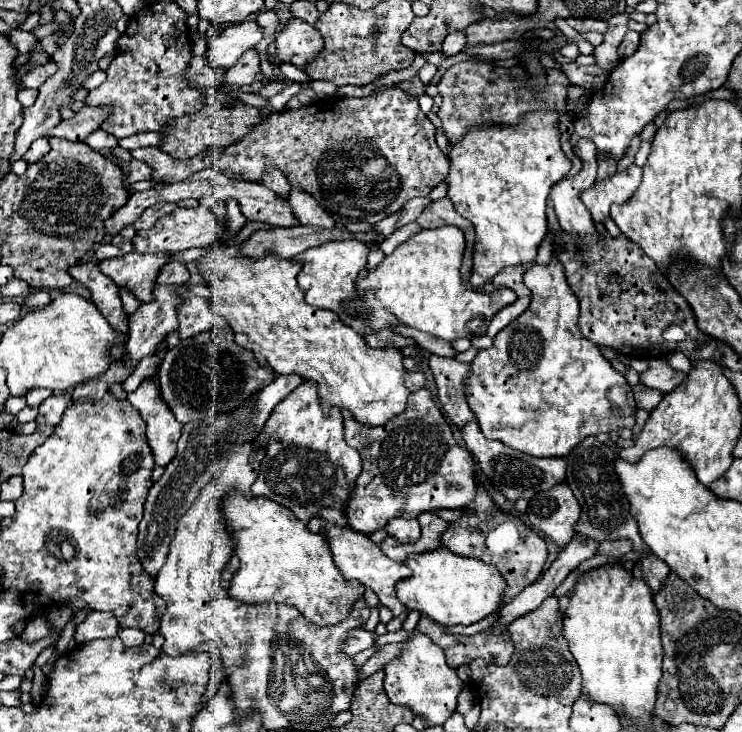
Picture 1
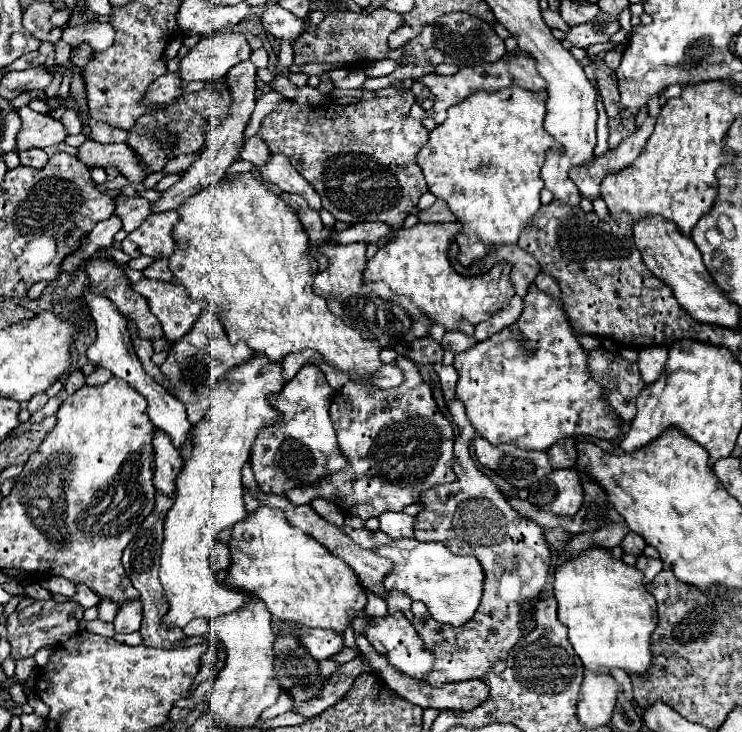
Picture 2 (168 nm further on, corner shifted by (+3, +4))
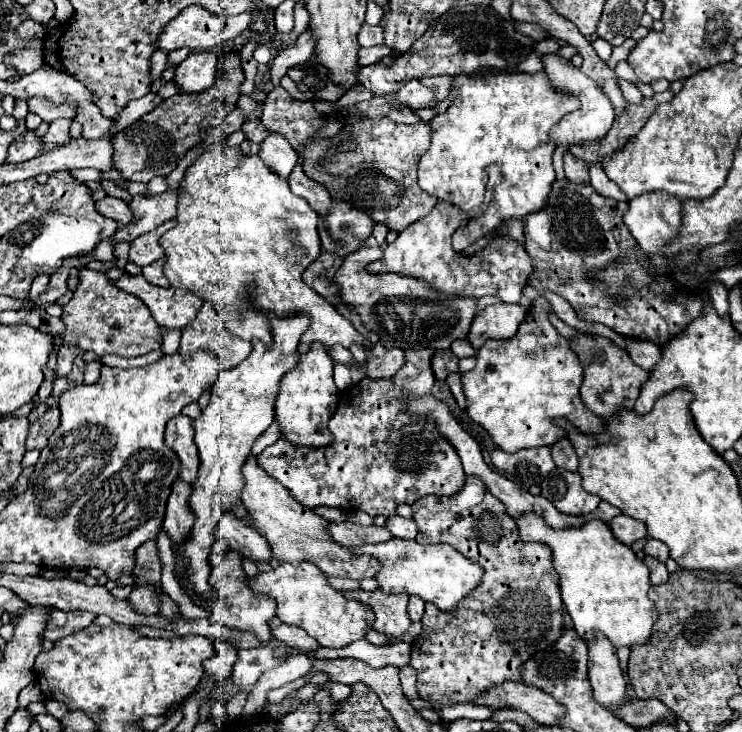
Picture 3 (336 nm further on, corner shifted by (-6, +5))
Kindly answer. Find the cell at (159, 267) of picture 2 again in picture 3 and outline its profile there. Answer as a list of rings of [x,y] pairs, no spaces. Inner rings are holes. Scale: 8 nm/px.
[[[156,260],[152,262],[150,266],[144,266],[142,268],[142,274],[146,276],[146,280],[150,284],[156,284],[156,286],[168,286],[168,280],[164,276],[164,262],[162,260]]]

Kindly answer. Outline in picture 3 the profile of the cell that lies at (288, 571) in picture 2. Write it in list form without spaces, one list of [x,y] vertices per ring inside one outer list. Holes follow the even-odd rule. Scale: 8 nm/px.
[[[280,562],[278,568],[250,576],[246,584],[254,592],[262,592],[278,600],[276,616],[286,624],[304,628],[312,638],[320,642],[320,646],[326,648],[342,648],[354,640],[364,638],[366,630],[374,622],[374,612],[366,604],[358,600],[348,600],[340,590],[332,588],[328,584],[328,576],[322,574],[322,570],[316,568],[312,562],[300,562],[298,566],[290,562]]]

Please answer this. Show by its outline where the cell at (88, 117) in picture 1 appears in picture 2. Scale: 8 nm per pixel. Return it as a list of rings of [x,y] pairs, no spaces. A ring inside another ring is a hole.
[[[27,105],[21,107],[19,111],[21,117],[21,129],[17,133],[17,151],[27,151],[27,149],[45,149],[53,147],[65,141],[67,133],[61,121],[51,119],[49,115],[41,115]]]

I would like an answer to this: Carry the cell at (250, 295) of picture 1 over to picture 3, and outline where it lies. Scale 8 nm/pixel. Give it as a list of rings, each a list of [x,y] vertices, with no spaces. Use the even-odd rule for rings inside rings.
[[[220,128],[208,132],[206,152],[184,174],[178,198],[178,224],[160,240],[166,250],[164,272],[170,286],[190,290],[212,304],[216,304],[216,300],[236,304],[236,312],[224,320],[224,324],[234,336],[248,342],[260,340],[266,346],[272,344],[270,314],[276,318],[306,314],[310,318],[310,326],[304,332],[304,344],[298,348],[298,354],[306,354],[312,342],[322,342],[326,348],[332,348],[334,344],[342,344],[346,348],[352,344],[368,346],[370,342],[354,328],[354,324],[302,280],[306,266],[320,256],[320,238],[316,230],[318,214],[304,198],[290,192],[288,180],[274,176],[274,172],[270,172],[258,156],[246,156],[240,148],[228,148],[226,138],[228,136]]]

